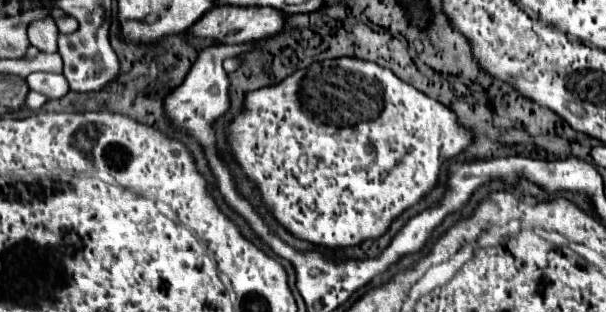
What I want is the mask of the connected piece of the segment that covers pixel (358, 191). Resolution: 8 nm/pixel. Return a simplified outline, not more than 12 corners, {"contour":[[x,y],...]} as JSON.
{"contour":[[374,62],[250,92],[228,136],[272,216],[382,236],[474,134]]}

